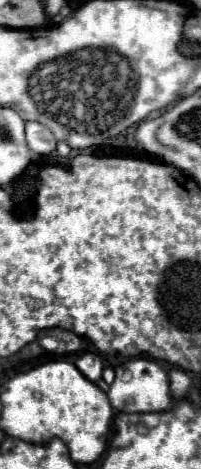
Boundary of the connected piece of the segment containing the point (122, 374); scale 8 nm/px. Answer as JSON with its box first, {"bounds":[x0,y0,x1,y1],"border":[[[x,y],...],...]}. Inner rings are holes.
{"bounds":[109,358,173,412],"border":[[[133,358],[115,368],[115,382],[109,388],[109,402],[115,410],[121,412],[161,412],[173,406],[173,398],[169,394],[169,376],[167,372],[153,360]]]}

